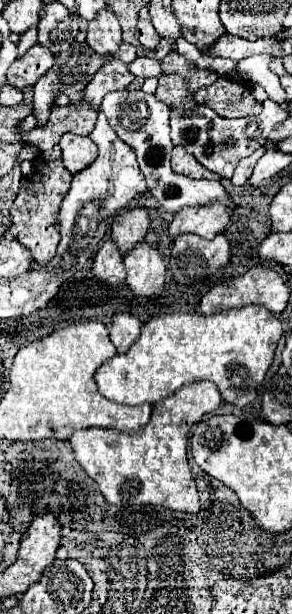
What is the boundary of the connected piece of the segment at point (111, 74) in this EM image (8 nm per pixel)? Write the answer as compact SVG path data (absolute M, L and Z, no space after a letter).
M112 60L108 64L104 64L98 74L94 74L92 82L86 86L82 100L90 102L90 106L100 106L102 98L108 92L116 92L116 90L124 90L130 82L134 80L134 74L130 74L126 62L122 60Z

